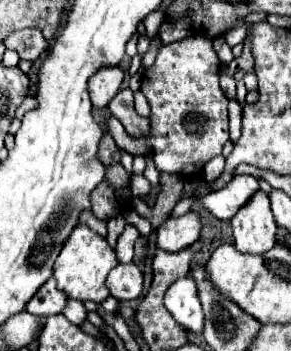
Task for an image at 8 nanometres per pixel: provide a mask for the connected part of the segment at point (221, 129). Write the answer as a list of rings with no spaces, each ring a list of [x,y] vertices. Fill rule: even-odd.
[[[190,35],[182,41],[160,47],[158,55],[156,55],[156,63],[144,73],[141,86],[141,92],[145,95],[151,109],[150,131],[145,137],[136,139],[132,135],[128,135],[118,119],[110,115],[107,124],[116,145],[122,151],[130,153],[132,157],[150,155],[158,171],[184,175],[184,179],[200,175],[202,167],[212,157],[220,155],[224,143],[228,141],[228,99],[218,85],[218,71],[220,71],[220,59],[218,59],[216,51],[212,49],[210,37]]]

